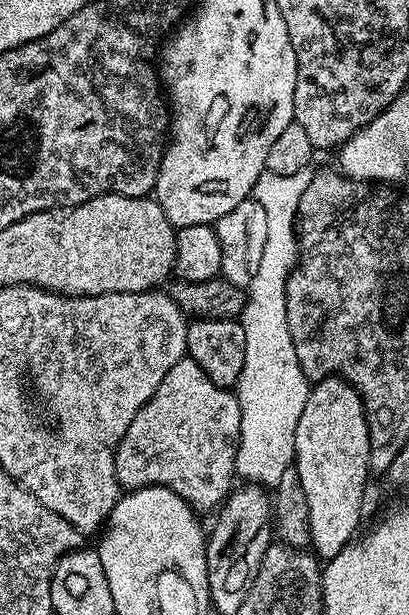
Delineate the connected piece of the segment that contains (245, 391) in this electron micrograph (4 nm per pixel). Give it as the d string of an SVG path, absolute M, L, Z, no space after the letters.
M311 167L301 169L301 173L264 171L263 176L256 181L253 192L253 198L259 202L261 209L265 209L265 217L269 220L269 225L265 253L261 253L257 273L253 273L253 281L245 289L247 300L241 316L245 329L245 365L241 369L241 377L237 384L237 394L241 405L241 433L235 458L235 473L240 480L248 481L264 489L276 487L281 481L281 473L285 473L285 469L289 469L294 464L297 421L301 421L301 409L305 409L305 401L309 394L309 381L297 361L297 353L293 349L293 337L289 337L287 279L297 266L299 257L297 216L301 205L301 193L309 189L312 174Z

